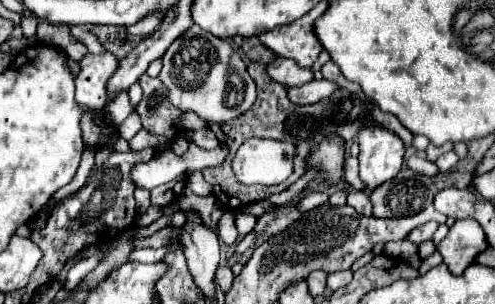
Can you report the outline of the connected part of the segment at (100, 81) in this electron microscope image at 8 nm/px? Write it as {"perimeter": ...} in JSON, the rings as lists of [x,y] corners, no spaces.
{"perimeter":[[[110,52],[102,54],[86,54],[80,62],[80,74],[74,78],[76,82],[76,102],[82,108],[102,110],[108,102],[106,98],[106,82],[118,68],[118,58]]]}

